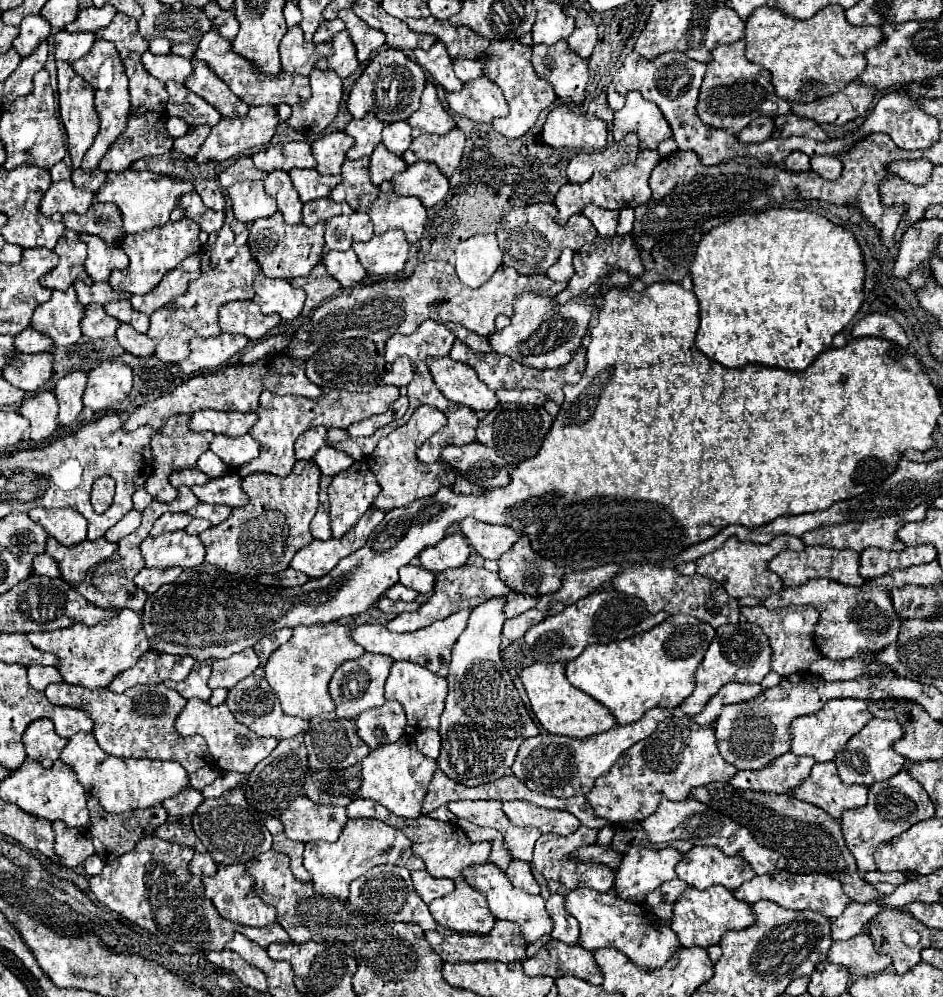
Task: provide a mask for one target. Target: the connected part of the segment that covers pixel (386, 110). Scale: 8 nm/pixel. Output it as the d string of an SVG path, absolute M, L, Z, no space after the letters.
M380 49L354 83L346 101L348 111L352 113L352 117L362 117L372 111L382 123L406 121L418 109L424 83L426 81L422 67L408 59L400 49Z

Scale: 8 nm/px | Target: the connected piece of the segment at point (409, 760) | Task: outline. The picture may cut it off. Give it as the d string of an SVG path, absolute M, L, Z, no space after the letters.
M404 735L398 739L398 743L390 743L386 747L380 747L378 751L368 753L368 757L354 767L336 773L310 773L310 777L304 783L304 793L314 803L342 807L350 805L356 799L372 799L384 805L394 815L416 819L422 815L426 787L436 769L436 759L430 759L424 753L420 753L414 737Z

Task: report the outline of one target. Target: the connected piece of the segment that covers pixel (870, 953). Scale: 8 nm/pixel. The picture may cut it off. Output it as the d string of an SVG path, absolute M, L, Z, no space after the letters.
M860 933L842 943L832 943L828 961L844 965L854 977L874 975L890 965L890 959L886 955L876 955L872 939L866 933Z

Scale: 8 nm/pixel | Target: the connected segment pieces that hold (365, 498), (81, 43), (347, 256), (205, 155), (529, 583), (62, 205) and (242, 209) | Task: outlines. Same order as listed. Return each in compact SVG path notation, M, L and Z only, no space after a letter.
M356 461L354 465L338 473L330 487L330 521L332 537L342 537L380 493L376 475L370 471L366 461Z
M58 31L54 41L56 41L56 53L54 53L56 59L62 59L66 63L74 63L92 49L94 33Z
M352 249L348 251L328 251L324 255L326 271L340 281L340 285L344 289L350 289L354 285L358 285L364 277L366 277L366 269L360 265L358 257L354 255Z
M260 105L260 107L250 107L246 117L222 117L220 123L210 131L206 141L202 143L198 155L194 157L196 163L206 163L206 161L228 161L252 147L262 147L268 143L278 127L278 111L274 105Z
M526 535L498 559L498 565L498 575L510 589L538 597L558 591L564 575L562 569L554 569L552 563L544 563L544 559L532 551Z
M72 181L52 183L40 201L42 215L50 217L54 213L86 213L92 205L92 193L74 187Z
M242 181L228 187L234 217L250 223L276 213L276 201L264 191L262 181Z

